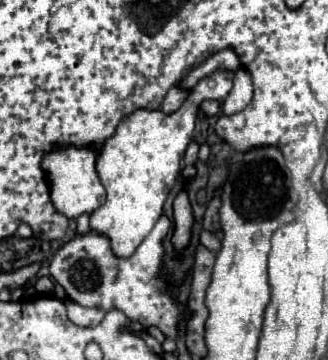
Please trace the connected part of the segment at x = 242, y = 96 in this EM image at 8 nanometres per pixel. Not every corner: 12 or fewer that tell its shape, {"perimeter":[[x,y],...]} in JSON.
{"perimeter":[[239,68],[223,102],[223,114],[241,112],[253,98],[253,82]]}

